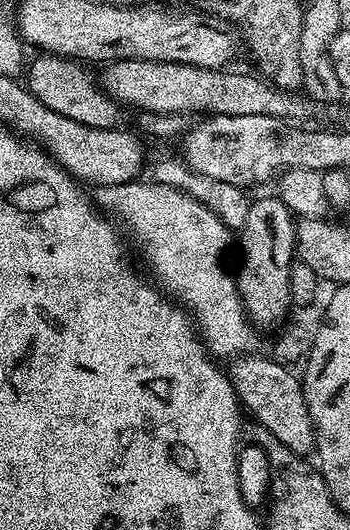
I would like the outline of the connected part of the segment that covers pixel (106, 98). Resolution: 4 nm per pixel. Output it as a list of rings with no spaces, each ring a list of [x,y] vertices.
[[[41,52],[26,65],[26,84],[28,90],[50,111],[58,111],[58,115],[66,115],[66,119],[74,119],[74,123],[82,123],[86,127],[114,129],[121,124],[122,106],[92,78],[87,64],[73,61],[71,57],[56,57],[53,53]]]

